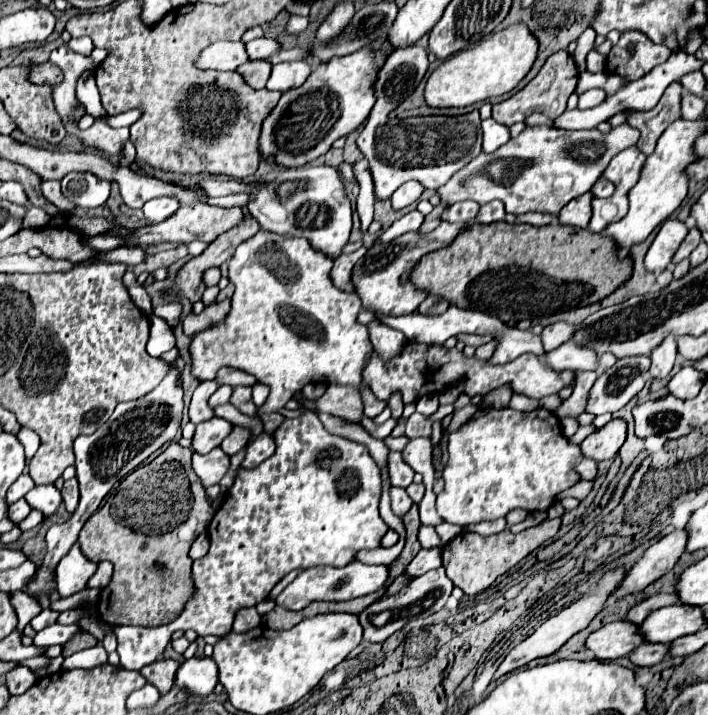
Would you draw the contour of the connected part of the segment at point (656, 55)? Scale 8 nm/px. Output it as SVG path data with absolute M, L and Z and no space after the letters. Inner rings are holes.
M624 31L620 41L612 47L606 69L610 73L620 73L628 77L630 81L646 75L656 65L664 63L672 51L664 45L652 43L644 33L640 31ZM628 47L634 47L634 53L628 51Z

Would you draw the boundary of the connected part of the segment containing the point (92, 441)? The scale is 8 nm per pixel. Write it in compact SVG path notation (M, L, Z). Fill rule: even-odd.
M172 363L172 371L152 393L136 401L120 403L114 409L108 423L104 423L92 435L80 435L74 441L74 453L76 453L74 465L76 465L76 477L80 481L80 503L70 521L48 529L48 535L46 535L48 551L44 555L42 567L30 577L30 583L26 585L24 593L38 599L38 597L50 597L56 591L56 565L78 541L78 533L82 525L100 507L100 501L104 499L104 495L116 483L120 483L128 473L132 473L134 467L138 467L146 457L150 457L154 451L158 451L162 445L166 445L168 441L176 437L180 429L180 421L182 421L182 409L184 409L182 389L178 385L178 379L180 379L180 371L176 363ZM144 403L148 407L144 407Z

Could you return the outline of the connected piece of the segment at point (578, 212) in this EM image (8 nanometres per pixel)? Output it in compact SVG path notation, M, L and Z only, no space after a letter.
M584 193L584 195L572 199L568 205L562 207L562 211L558 215L558 223L584 229L588 225L588 221L590 221L590 215L592 215L590 193Z

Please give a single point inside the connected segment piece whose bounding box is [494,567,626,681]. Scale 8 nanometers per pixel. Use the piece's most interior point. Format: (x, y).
(552, 634)

